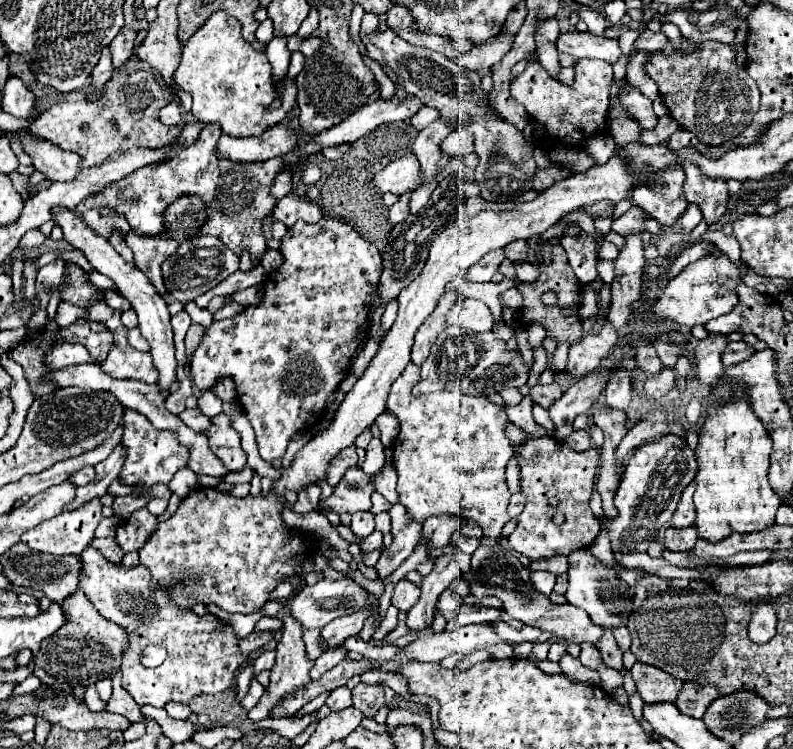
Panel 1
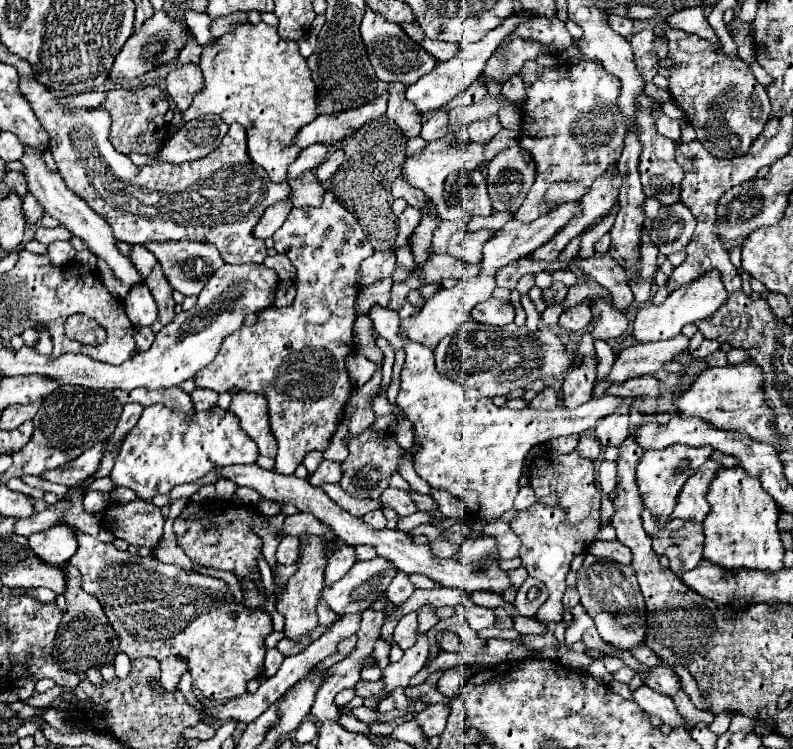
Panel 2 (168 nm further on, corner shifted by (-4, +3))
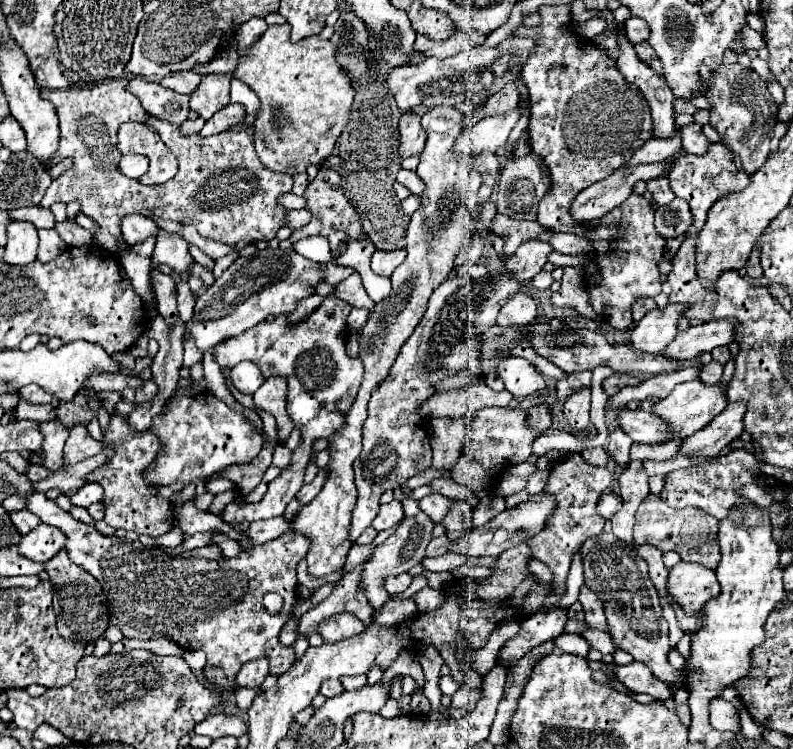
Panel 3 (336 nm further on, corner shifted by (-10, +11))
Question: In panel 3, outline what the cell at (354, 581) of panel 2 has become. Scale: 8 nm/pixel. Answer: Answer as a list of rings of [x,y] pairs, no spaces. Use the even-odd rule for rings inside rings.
[[[420,513],[416,517],[404,517],[404,521],[396,529],[396,533],[390,535],[382,545],[378,545],[374,549],[374,553],[364,561],[364,569],[360,573],[360,589],[366,593],[366,597],[374,609],[378,609],[388,599],[386,589],[382,589],[382,581],[386,581],[386,577],[390,577],[390,575],[408,571],[410,567],[414,567],[416,563],[420,563],[424,559],[426,545],[432,539],[432,527],[434,527],[434,521],[426,513]]]

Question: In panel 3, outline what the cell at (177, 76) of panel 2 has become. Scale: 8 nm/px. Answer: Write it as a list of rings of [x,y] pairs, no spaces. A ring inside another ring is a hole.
[[[202,75],[200,85],[190,93],[190,109],[208,119],[230,103],[230,75]]]

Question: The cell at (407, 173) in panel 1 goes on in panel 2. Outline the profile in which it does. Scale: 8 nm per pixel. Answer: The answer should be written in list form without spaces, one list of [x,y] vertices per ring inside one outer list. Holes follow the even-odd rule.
[[[432,141],[426,145],[426,149],[418,155],[418,157],[412,157],[404,163],[402,167],[402,175],[408,177],[408,181],[412,181],[412,185],[416,185],[418,189],[422,189],[426,193],[426,197],[430,201],[434,201],[438,215],[444,219],[451,221],[451,218],[461,217],[460,206],[448,206],[446,205],[446,199],[444,199],[444,181],[446,177],[452,173],[452,171],[474,171],[474,169],[480,169],[484,165],[486,157],[484,157],[484,145],[480,143],[468,143],[468,145],[462,145],[462,143],[444,143],[444,141]]]

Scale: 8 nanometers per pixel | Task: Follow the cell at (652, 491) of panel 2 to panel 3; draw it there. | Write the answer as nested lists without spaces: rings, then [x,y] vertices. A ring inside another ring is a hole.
[[[728,403],[728,407],[710,421],[704,429],[682,439],[678,455],[690,455],[692,459],[710,459],[718,455],[726,445],[738,439],[744,431],[742,417],[746,413],[744,403]]]

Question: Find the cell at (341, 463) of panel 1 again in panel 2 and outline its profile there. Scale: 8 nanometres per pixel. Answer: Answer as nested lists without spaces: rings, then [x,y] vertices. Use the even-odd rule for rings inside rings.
[[[322,461],[320,467],[314,471],[314,475],[308,477],[310,485],[320,487],[324,483],[340,483],[342,477],[342,465],[340,463],[332,463],[332,461]]]

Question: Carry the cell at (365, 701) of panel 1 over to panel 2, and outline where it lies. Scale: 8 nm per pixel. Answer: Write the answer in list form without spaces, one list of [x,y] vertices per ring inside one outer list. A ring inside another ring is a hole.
[[[358,681],[356,685],[354,685],[354,691],[356,691],[356,695],[360,695],[360,697],[372,697],[372,693],[380,693],[380,685],[384,685],[382,681]]]

